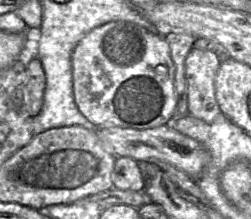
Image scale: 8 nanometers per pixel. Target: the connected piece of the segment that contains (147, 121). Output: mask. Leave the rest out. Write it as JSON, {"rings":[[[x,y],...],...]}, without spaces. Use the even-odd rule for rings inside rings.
{"rings":[[[112,21],[86,34],[75,46],[72,56],[74,100],[93,128],[121,127],[150,129],[170,125],[175,117],[175,66],[166,39],[126,21]]]}

